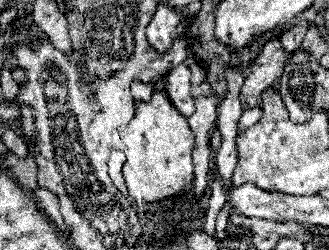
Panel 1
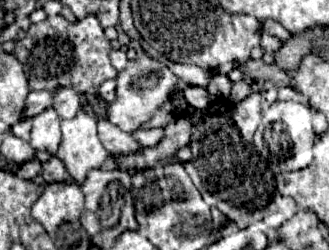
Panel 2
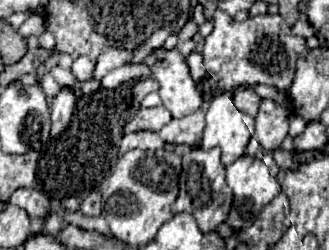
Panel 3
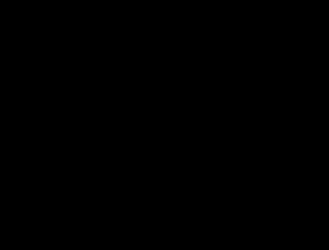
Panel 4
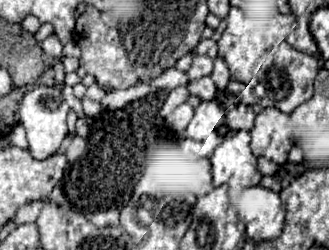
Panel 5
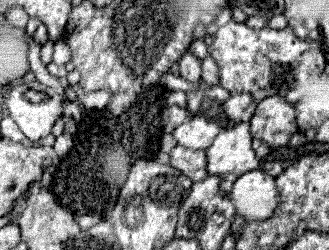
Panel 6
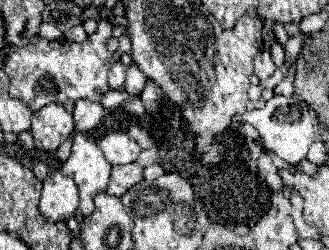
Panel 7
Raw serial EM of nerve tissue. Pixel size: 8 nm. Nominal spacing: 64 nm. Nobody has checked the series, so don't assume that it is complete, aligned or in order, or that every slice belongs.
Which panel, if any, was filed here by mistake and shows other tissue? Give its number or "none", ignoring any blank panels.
1

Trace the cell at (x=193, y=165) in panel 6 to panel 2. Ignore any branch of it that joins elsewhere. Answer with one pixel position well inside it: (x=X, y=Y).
(x=119, y=143)

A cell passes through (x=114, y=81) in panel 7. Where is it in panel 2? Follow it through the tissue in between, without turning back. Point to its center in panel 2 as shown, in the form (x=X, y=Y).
(x=108, y=88)

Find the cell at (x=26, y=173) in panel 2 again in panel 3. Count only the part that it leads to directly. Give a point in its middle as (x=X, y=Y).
(x=282, y=159)

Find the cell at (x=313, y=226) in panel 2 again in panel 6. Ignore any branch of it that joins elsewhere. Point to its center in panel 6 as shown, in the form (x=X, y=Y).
(x=0, y=242)

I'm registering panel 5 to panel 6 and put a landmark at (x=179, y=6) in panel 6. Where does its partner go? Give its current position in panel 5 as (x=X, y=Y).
(x=188, y=12)

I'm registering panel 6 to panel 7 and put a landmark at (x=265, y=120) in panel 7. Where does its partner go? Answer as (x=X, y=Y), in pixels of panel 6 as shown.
(x=59, y=103)

